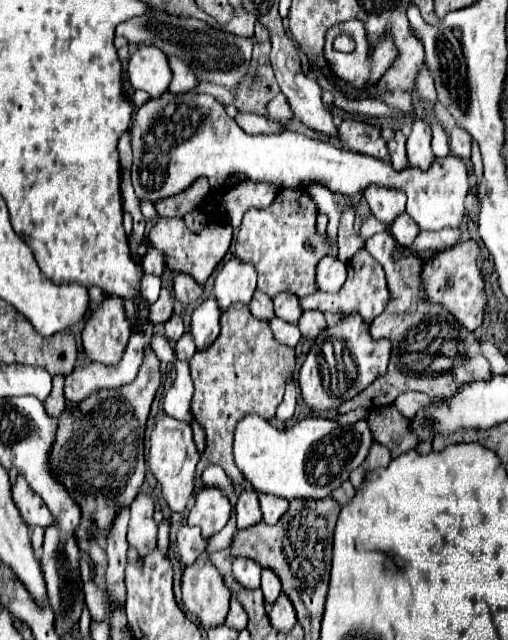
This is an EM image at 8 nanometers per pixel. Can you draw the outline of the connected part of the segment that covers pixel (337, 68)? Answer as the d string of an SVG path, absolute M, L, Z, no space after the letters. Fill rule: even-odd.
M349 20L349 22L343 22L339 26L333 26L329 32L327 32L327 40L325 40L325 58L329 62L329 68L333 70L335 76L351 82L353 86L357 86L361 92L365 90L365 82L377 82L381 78L381 74L391 66L391 62L395 60L397 56L397 50L393 46L393 40L389 36L385 36L383 42L379 42L379 46L373 50L373 54L369 54L369 44L367 44L367 38L365 38L365 28L363 28L363 22L359 20ZM339 34L347 34L355 40L355 50L349 52L349 54L343 54L343 52L337 52L333 48L333 40L339 36Z

